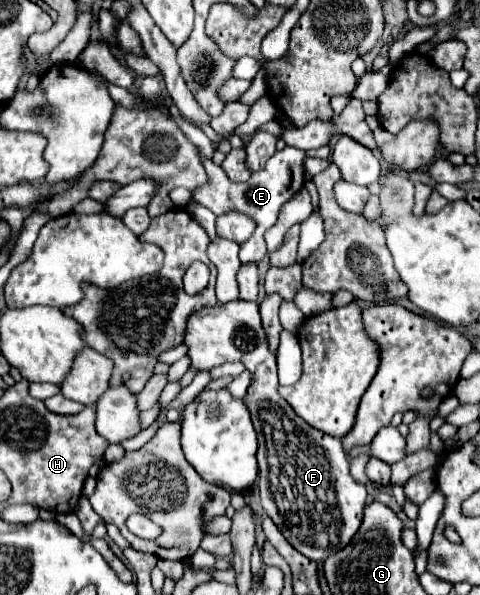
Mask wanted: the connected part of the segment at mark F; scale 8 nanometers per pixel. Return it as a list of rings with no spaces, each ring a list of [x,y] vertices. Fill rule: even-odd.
[[[232,300],[193,313],[188,318],[184,342],[190,348],[188,356],[192,358],[192,366],[198,370],[210,370],[224,362],[242,362],[252,374],[244,404],[250,410],[258,446],[266,446],[268,452],[260,456],[260,498],[262,508],[284,538],[290,542],[290,536],[302,536],[302,552],[312,552],[312,560],[316,562],[322,562],[334,550],[342,550],[362,522],[366,486],[352,478],[350,462],[340,440],[306,424],[278,394],[276,352],[270,350],[258,304]],[[290,506],[300,510],[290,512]],[[314,508],[318,508],[318,522]]]

